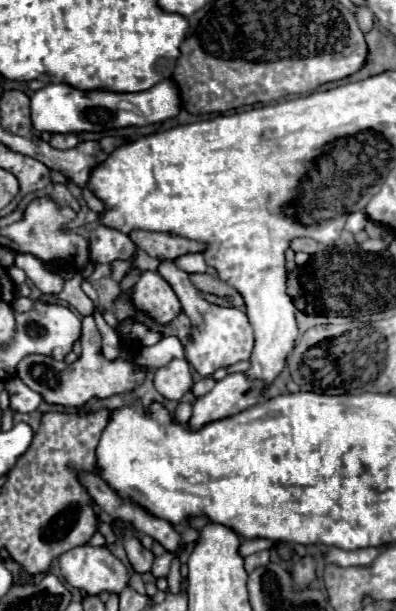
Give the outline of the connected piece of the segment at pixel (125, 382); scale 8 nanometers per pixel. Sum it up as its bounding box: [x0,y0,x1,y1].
[18,314,146,408]

